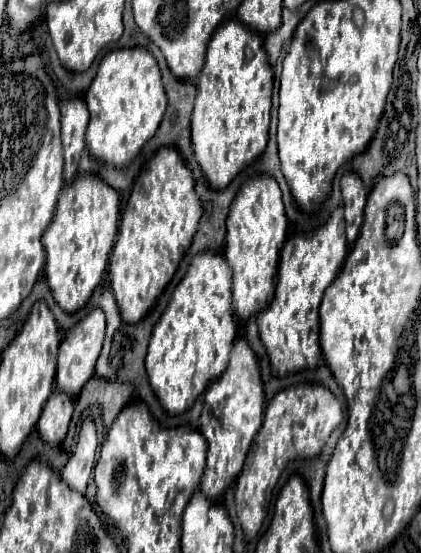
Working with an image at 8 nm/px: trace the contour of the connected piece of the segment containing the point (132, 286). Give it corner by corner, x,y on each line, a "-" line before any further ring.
161,147
157,155
145,165
145,169
139,173
133,191
129,195
129,201
121,215
121,225
117,233
117,243
109,261
109,283
111,291
115,295
115,301
119,305
119,313
125,323
139,323
145,313
155,305
157,297
163,293
167,283
173,279
179,261
183,259
185,251
191,245
191,239
197,231
199,217
201,217
201,201
193,189
193,173
183,163
181,155
173,147

